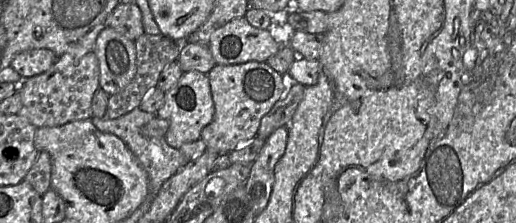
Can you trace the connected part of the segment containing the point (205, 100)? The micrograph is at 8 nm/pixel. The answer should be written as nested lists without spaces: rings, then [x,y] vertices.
[[[199,71],[183,73],[178,82],[165,92],[164,102],[156,116],[169,122],[165,135],[167,144],[179,149],[183,144],[201,138],[201,132],[214,117],[214,101],[208,75]]]

